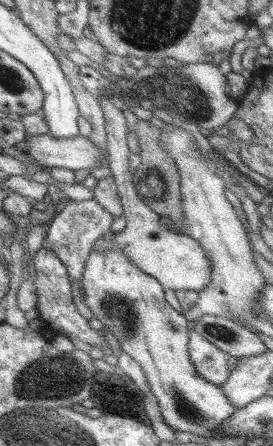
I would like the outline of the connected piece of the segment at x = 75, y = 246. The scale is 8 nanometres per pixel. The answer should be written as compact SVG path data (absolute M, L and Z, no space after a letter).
M93 199L84 200L84 202L66 202L55 219L48 222L50 228L47 231L46 239L42 241L41 248L56 254L58 260L64 264L70 280L75 278L79 281L94 243L110 232L114 219L115 216L110 211L104 210L100 203L96 203Z

